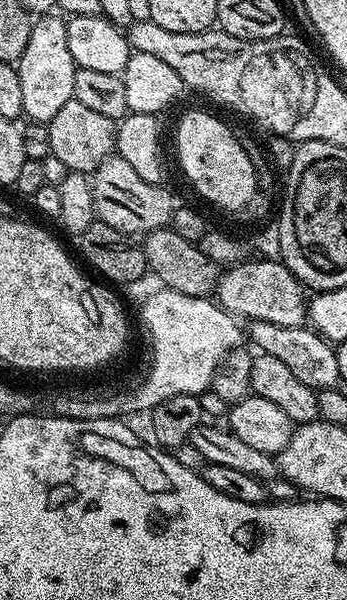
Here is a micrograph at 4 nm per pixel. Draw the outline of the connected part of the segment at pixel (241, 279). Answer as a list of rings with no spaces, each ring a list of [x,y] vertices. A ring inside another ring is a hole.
[[[280,261],[248,262],[238,262],[221,272],[216,288],[217,302],[242,321],[264,321],[281,327],[303,326],[308,319],[308,295],[302,282]]]

